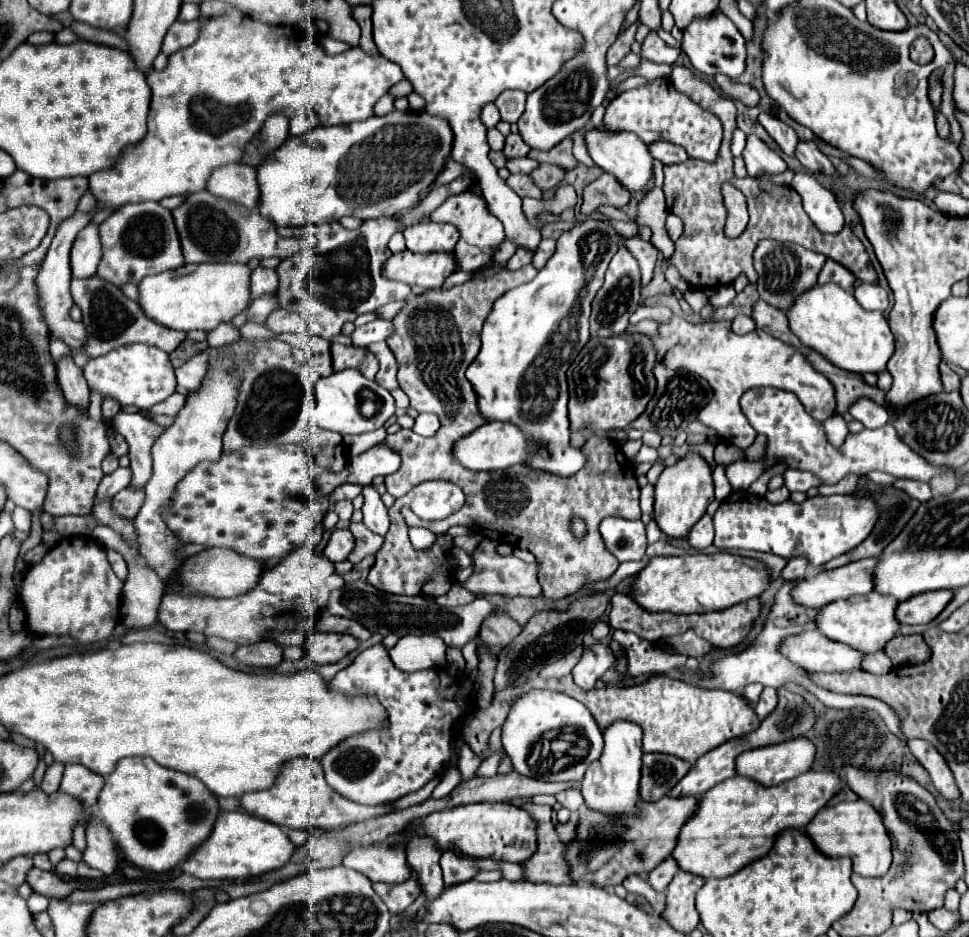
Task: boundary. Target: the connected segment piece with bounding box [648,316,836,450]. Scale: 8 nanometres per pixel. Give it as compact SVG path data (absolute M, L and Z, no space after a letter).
M672 316L668 322L658 322L658 334L648 334L648 338L656 348L654 366L662 364L672 370L696 372L712 386L714 396L706 404L706 410L700 410L698 420L722 436L722 440L742 450L748 448L756 438L756 430L748 424L738 404L740 396L748 388L772 386L794 392L808 414L816 420L826 420L836 412L836 398L830 380L816 372L792 346L776 340L770 334L764 334L762 330L738 336L732 332L732 322L728 320L694 324L682 316Z

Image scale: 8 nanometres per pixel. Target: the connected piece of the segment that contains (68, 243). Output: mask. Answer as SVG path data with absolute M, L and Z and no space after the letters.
M76 212L74 216L70 216L68 220L64 220L52 240L52 246L48 248L48 254L42 262L42 268L36 276L36 288L38 288L38 304L40 304L40 310L42 310L42 318L48 326L48 334L54 336L54 338L60 338L62 342L66 342L72 350L78 350L82 344L84 344L84 324L82 322L74 322L70 318L70 308L74 306L72 302L72 296L70 296L70 280L72 280L72 274L70 274L70 248L72 248L72 242L76 238L76 234L90 222L94 212L90 214L80 214Z

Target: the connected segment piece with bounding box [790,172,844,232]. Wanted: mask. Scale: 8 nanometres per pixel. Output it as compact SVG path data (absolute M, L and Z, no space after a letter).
M798 172L790 184L804 202L804 210L822 232L840 232L844 226L842 210L832 192L828 192L812 174Z

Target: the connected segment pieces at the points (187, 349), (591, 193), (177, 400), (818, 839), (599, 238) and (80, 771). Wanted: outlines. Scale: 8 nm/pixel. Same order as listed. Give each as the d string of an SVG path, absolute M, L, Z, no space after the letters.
M184 340L172 354L170 354L170 362L174 368L184 366L190 358L194 358L196 354L204 352L208 348L208 342L192 342L192 340Z
M602 174L594 182L590 182L584 188L584 204L581 205L582 214L590 215L600 204L610 204L610 206L624 206L630 200L630 192L620 188L620 182L612 174Z
M174 392L172 396L168 396L168 400L162 400L160 404L156 404L156 406L152 408L152 412L154 412L154 414L168 414L168 416L176 416L176 412L184 406L184 402L186 402L186 396L182 396L182 394L178 394L178 392Z
M862 798L854 802L840 802L832 808L822 808L812 824L806 826L806 834L812 838L816 848L828 856L848 854L854 864L854 872L860 876L884 876L890 868L890 836L884 828L880 814Z
M592 218L578 222L558 238L554 256L536 274L536 280L498 298L484 322L482 348L468 366L466 378L474 386L484 420L516 424L526 436L542 442L548 456L530 454L528 468L572 476L586 462L584 454L570 444L566 370L590 340L590 302L604 284L604 272L620 242L624 238L608 222Z
M66 764L58 792L70 794L82 806L90 808L96 804L102 786L104 786L104 776L94 774L92 770L84 768L80 764Z

